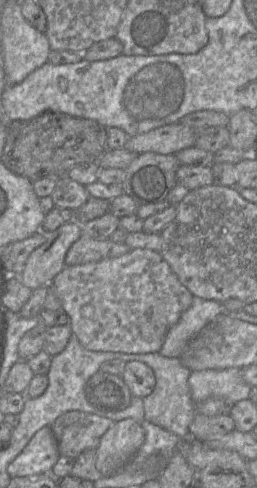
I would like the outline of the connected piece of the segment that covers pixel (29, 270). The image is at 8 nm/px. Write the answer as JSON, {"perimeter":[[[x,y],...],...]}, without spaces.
{"perimeter":[[[73,220],[54,232],[40,228],[38,233],[46,238],[46,242],[29,255],[19,275],[20,281],[32,290],[51,285],[62,271],[68,250],[82,236],[82,226]]]}

